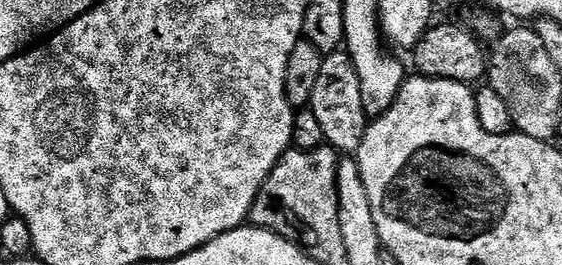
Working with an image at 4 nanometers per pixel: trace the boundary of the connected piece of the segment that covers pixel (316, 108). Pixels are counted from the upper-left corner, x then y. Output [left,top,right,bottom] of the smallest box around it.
[308,51,368,155]

